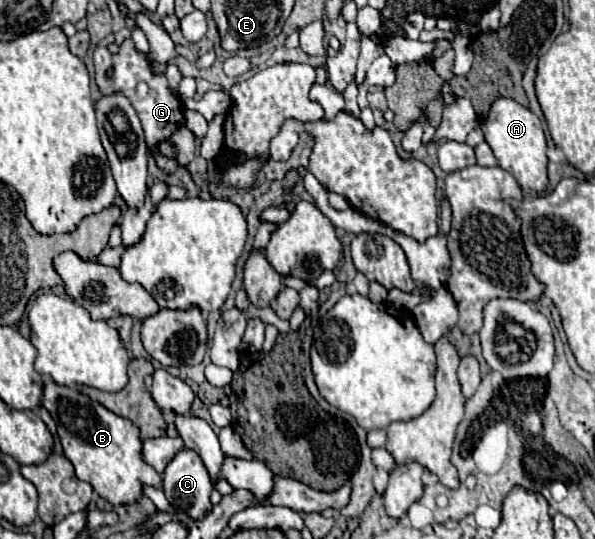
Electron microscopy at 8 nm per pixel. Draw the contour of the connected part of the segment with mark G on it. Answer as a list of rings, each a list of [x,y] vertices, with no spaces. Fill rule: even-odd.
[[[131,38],[123,40],[123,44],[119,46],[119,52],[115,56],[109,54],[109,50],[105,46],[97,46],[95,52],[93,52],[93,60],[95,60],[95,78],[97,78],[97,86],[99,86],[99,92],[105,96],[105,94],[125,94],[129,98],[129,102],[133,104],[141,124],[143,124],[143,130],[145,130],[145,142],[149,146],[149,152],[153,154],[157,166],[165,172],[165,174],[173,174],[179,170],[179,162],[175,158],[169,158],[169,156],[163,156],[159,152],[159,144],[169,140],[169,136],[179,128],[183,126],[183,102],[181,98],[169,88],[169,82],[165,78],[165,74],[157,74],[153,72],[151,68],[151,62],[147,58],[145,52],[139,52],[133,44]],[[107,68],[113,68],[113,80],[107,80],[105,78],[105,70]]]

